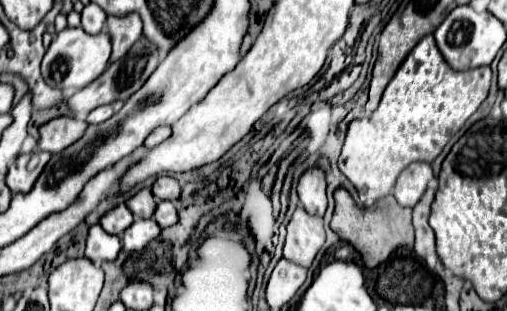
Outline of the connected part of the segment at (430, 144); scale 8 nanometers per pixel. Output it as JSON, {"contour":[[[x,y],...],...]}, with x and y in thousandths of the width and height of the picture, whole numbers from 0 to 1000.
{"contour":[[[838,116],[759,283],[748,347],[728,379],[708,379],[688,399],[669,502],[669,547],[696,585],[708,643],[732,656],[771,624],[795,540],[815,521],[854,521],[905,405],[953,334],[964,302],[964,264],[964,212],[901,232],[862,161],[854,116]]]}

